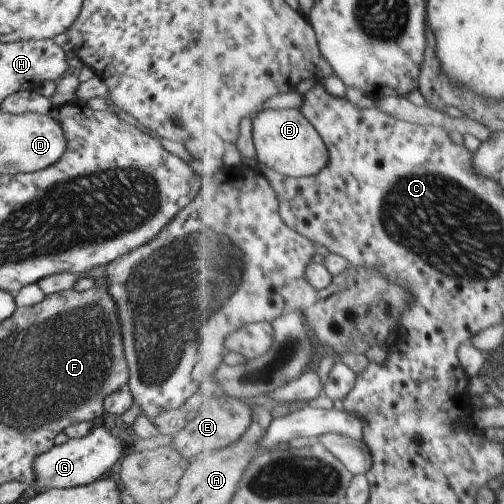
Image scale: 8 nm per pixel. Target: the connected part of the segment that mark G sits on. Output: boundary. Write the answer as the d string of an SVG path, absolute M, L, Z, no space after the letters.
M98 426L93 428L80 438L70 438L67 442L60 445L54 445L48 452L40 454L34 460L34 472L36 472L36 482L34 482L33 491L38 490L60 490L63 488L76 488L77 486L86 486L98 478L102 478L107 470L110 470L116 460L127 452L126 445L108 428Z

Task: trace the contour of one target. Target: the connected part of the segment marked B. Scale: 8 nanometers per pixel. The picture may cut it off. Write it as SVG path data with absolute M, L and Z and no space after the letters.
M263 110L253 119L253 140L259 164L296 178L320 174L331 164L331 150L303 110Z

